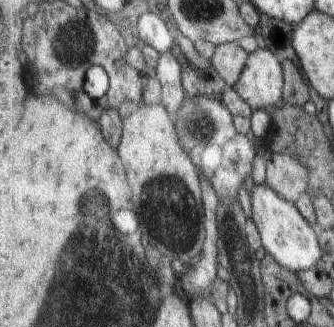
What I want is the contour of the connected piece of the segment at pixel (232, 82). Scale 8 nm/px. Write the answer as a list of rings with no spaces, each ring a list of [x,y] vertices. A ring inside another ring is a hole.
[[[234,41],[220,45],[211,61],[229,86],[236,88],[250,58],[251,52],[242,48],[239,41]]]

